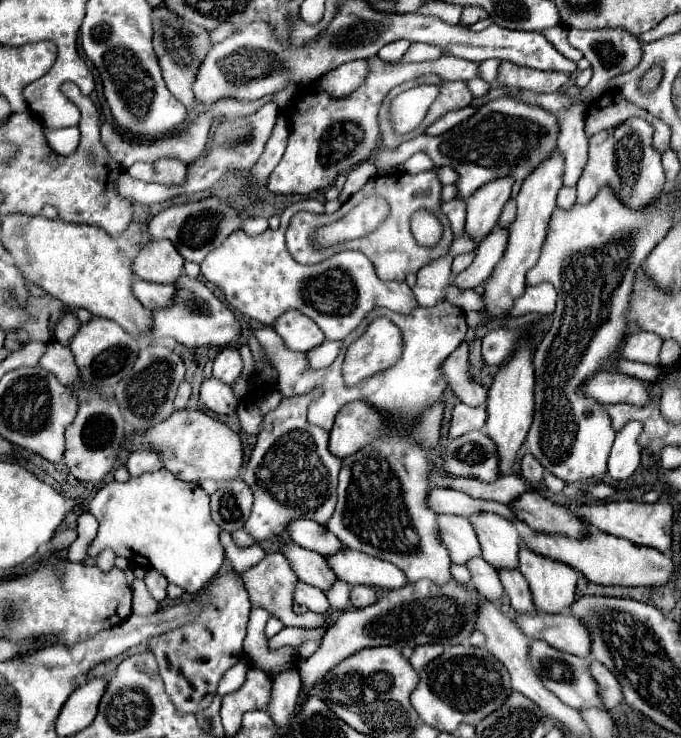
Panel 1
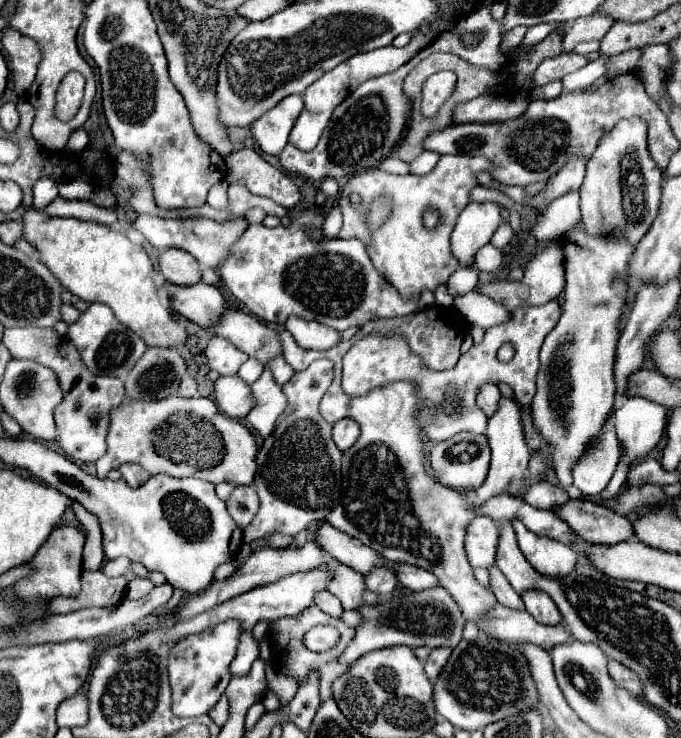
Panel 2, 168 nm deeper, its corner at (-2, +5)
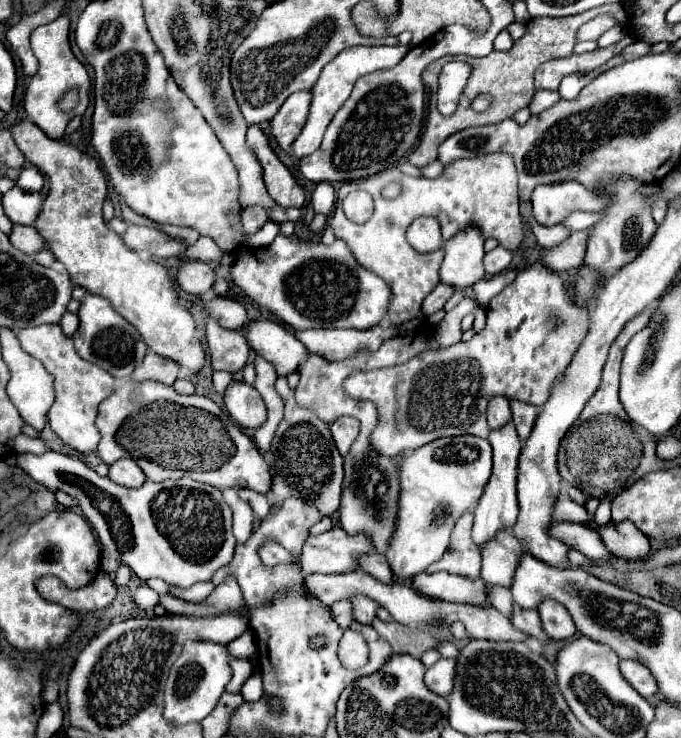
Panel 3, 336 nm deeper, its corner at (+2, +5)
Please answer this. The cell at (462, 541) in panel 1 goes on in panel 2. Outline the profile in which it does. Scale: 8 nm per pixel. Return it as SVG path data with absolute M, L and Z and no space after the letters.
M477 516L467 530L467 558L473 568L495 566L499 524L487 516Z

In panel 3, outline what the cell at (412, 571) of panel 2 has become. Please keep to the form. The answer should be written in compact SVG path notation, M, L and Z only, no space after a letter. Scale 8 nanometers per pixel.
M421 572L419 576L411 578L411 586L417 592L423 592L425 596L431 596L435 600L447 600L447 602L465 602L465 604L487 604L485 588L487 584L483 580L467 580L461 576L451 576L447 572L435 572L427 574Z

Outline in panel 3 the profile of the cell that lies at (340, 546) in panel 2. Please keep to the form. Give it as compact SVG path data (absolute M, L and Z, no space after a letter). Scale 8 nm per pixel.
M371 552L371 554L363 554L359 556L359 568L365 570L367 574L371 574L373 578L385 582L385 584L391 584L395 582L391 570L389 570L389 564L387 564L387 558L383 554L377 554L377 552Z

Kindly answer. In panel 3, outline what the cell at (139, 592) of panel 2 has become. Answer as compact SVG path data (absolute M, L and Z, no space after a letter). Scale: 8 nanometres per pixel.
M141 584L141 586L137 586L137 588L133 590L133 602L135 602L139 608L151 612L151 610L157 606L157 602L159 602L159 594L157 594L155 590L151 590L147 584Z

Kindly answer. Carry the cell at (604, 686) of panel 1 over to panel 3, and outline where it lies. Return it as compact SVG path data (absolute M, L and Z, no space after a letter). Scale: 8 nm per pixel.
M621 660L619 662L619 670L623 674L623 678L643 696L643 698L651 698L657 692L657 682L651 676L651 672L647 672L647 668L635 660Z

